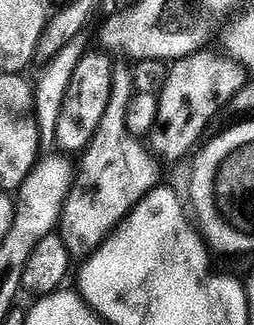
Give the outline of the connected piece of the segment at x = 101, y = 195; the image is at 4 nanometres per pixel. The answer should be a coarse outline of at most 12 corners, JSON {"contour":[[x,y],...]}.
{"contour":[[131,68],[77,164],[60,234],[93,255],[160,181],[126,128]]}

